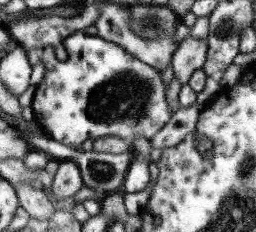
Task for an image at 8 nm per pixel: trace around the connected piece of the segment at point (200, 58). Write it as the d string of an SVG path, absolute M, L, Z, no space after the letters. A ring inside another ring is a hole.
M187 36L175 48L171 56L170 65L173 67L173 79L183 86L187 85L191 74L195 70L201 70L207 51L207 40L199 40L193 36Z

